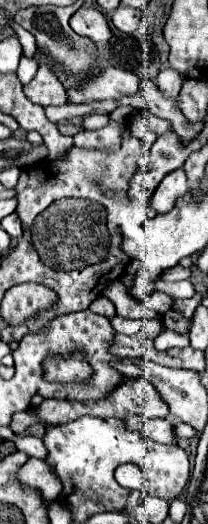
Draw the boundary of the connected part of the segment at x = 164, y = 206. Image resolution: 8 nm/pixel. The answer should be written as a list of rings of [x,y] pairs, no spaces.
[[[179,168],[179,170],[167,174],[167,176],[161,180],[159,188],[155,190],[155,196],[151,198],[151,206],[153,206],[157,212],[169,212],[169,210],[173,208],[175,200],[177,200],[179,196],[185,196],[187,190],[189,190],[189,188],[187,188],[187,176],[185,176],[185,172]]]

